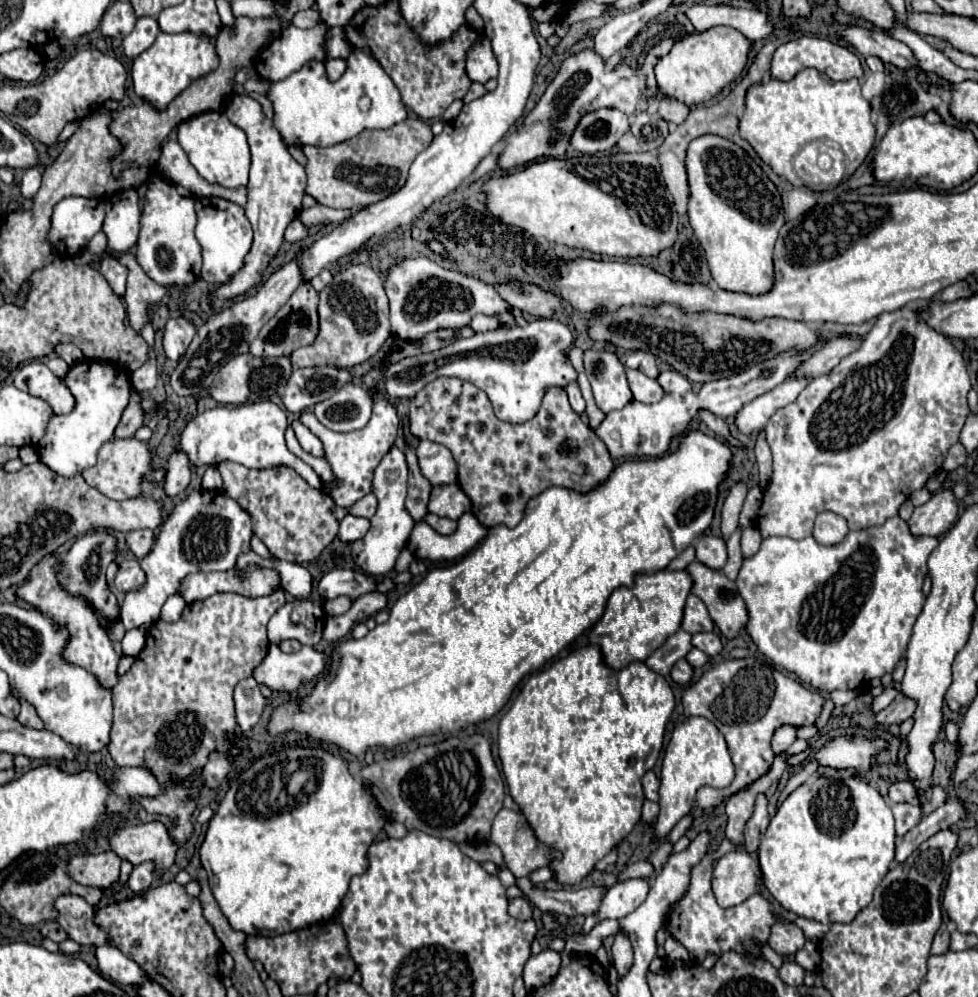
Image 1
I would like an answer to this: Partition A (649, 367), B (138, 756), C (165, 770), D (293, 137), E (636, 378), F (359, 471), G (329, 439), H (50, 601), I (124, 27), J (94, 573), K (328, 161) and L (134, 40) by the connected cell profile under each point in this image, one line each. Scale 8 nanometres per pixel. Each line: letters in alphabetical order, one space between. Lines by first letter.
A
B C
D
E
F G
H
I
J
K
L

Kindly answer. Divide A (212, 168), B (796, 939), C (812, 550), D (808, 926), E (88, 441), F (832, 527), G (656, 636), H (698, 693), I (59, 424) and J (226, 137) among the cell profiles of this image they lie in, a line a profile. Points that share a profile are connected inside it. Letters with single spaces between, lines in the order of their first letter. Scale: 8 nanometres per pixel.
A J
B
C
D
E I
F
G
H

